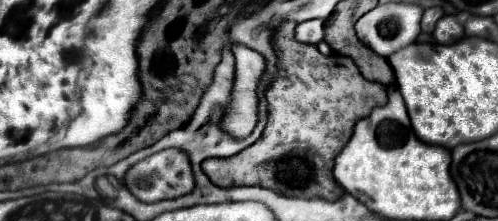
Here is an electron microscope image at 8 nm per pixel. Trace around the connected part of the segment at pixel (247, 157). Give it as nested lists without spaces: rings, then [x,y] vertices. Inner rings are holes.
[[[281,22],[273,36],[279,64],[275,80],[265,90],[269,118],[261,138],[231,158],[209,158],[201,168],[219,188],[261,186],[289,198],[337,200],[343,188],[333,178],[335,156],[349,142],[355,124],[373,108],[387,104],[387,88],[365,80],[351,58],[323,56],[317,46],[299,44],[293,30],[293,22]]]

